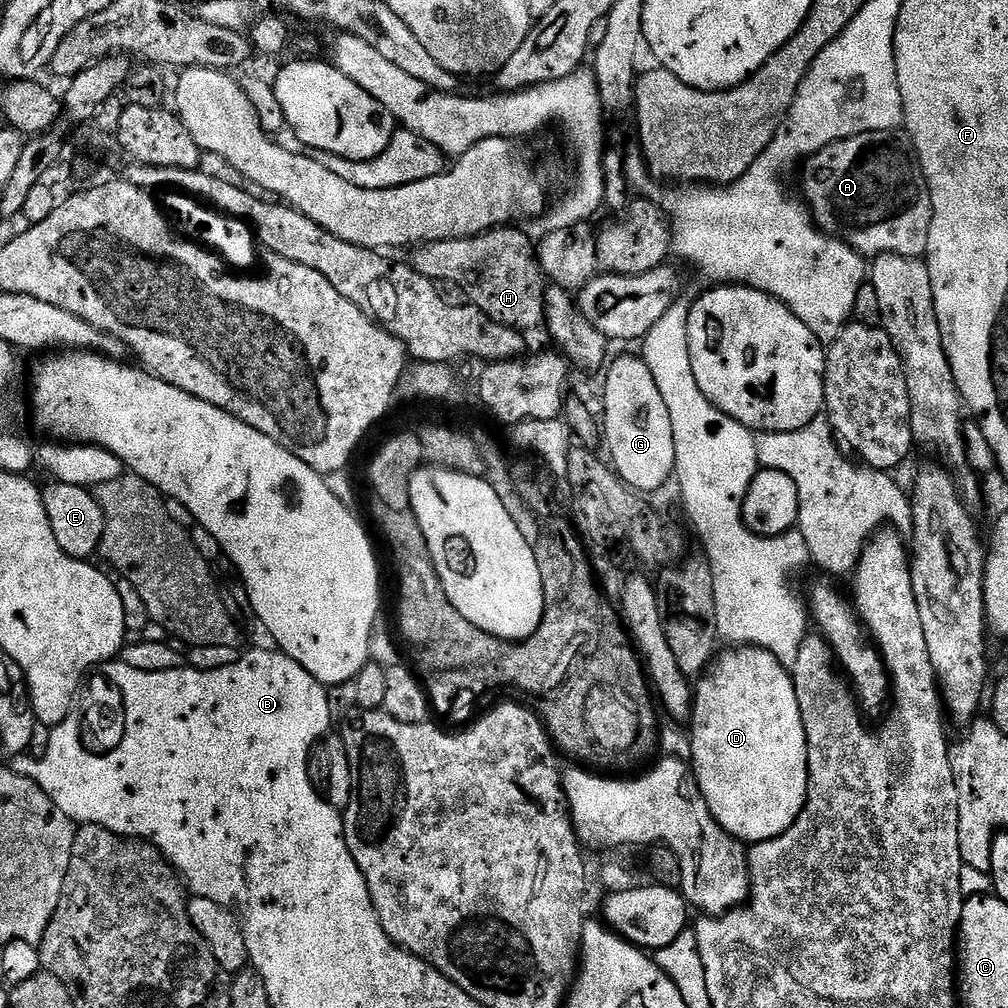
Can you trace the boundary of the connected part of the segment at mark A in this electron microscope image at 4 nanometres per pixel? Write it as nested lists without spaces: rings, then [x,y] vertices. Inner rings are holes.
[[[899,131],[867,132],[834,142],[803,161],[804,177],[800,188],[804,191],[806,205],[815,225],[821,232],[851,246],[865,258],[894,254],[920,258],[928,251],[932,203],[928,183],[920,169],[911,140]]]

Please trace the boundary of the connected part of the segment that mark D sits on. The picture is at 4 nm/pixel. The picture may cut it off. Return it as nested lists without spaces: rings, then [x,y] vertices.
[[[736,646],[731,650],[721,651],[708,665],[706,671],[695,681],[694,699],[692,701],[692,718],[690,721],[690,737],[692,741],[692,757],[690,768],[694,773],[696,786],[700,790],[700,797],[706,802],[708,812],[715,818],[717,824],[735,840],[751,846],[761,844],[767,840],[773,840],[782,835],[800,816],[804,803],[808,797],[808,743],[806,742],[805,730],[802,726],[800,707],[796,698],[796,691],[792,685],[792,677],[789,671],[780,667],[775,660],[766,652],[751,646]]]

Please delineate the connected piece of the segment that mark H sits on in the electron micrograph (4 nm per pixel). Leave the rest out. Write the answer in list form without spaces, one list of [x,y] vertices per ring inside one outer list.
[[[501,226],[491,232],[481,232],[478,236],[463,236],[460,240],[439,240],[413,247],[410,252],[412,269],[431,281],[454,282],[459,289],[465,291],[465,298],[471,307],[477,308],[502,326],[528,334],[531,328],[539,329],[544,323],[546,277],[540,269],[533,237],[529,236],[527,231],[520,229],[519,232],[516,228],[519,227]]]

